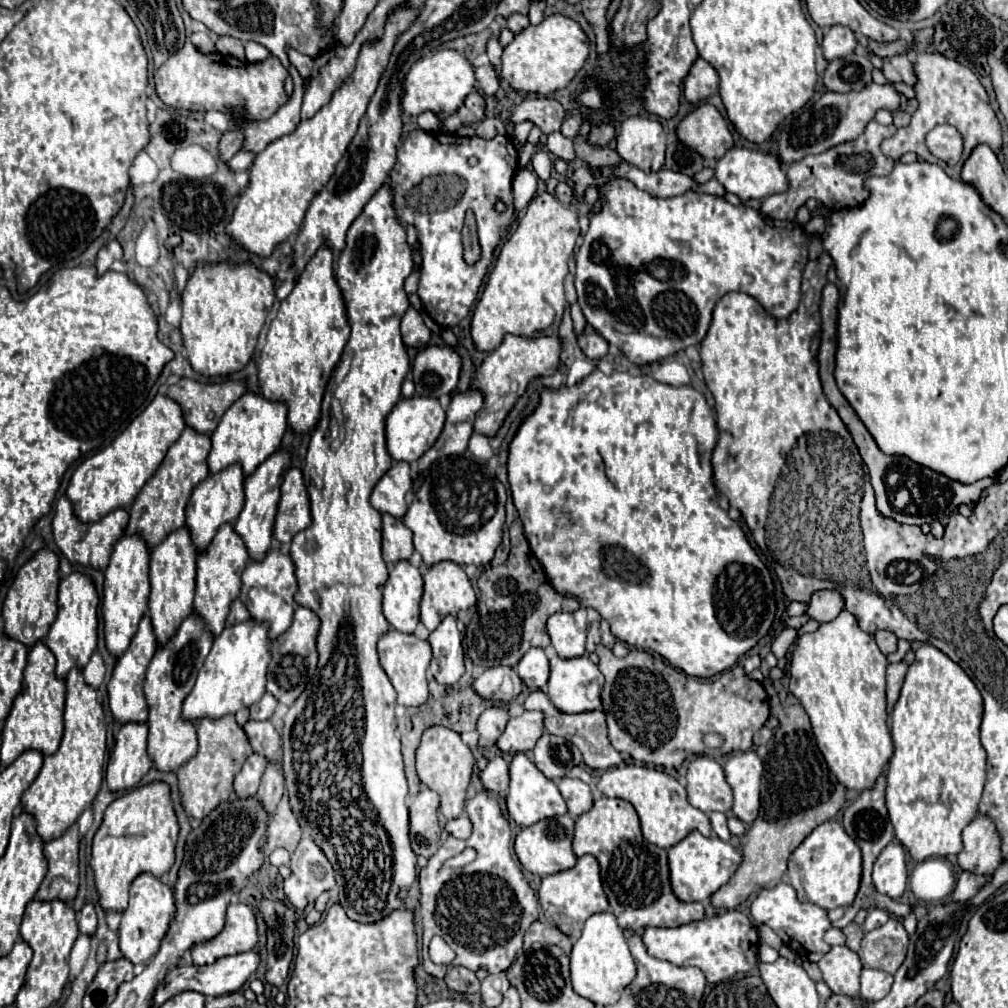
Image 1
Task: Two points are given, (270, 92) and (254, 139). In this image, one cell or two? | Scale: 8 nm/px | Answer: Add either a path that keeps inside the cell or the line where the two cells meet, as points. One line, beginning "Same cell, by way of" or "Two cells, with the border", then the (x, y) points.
Two cells, with the border (247, 121), (258, 122), (268, 120), (283, 104), (287, 103), (288, 99)

